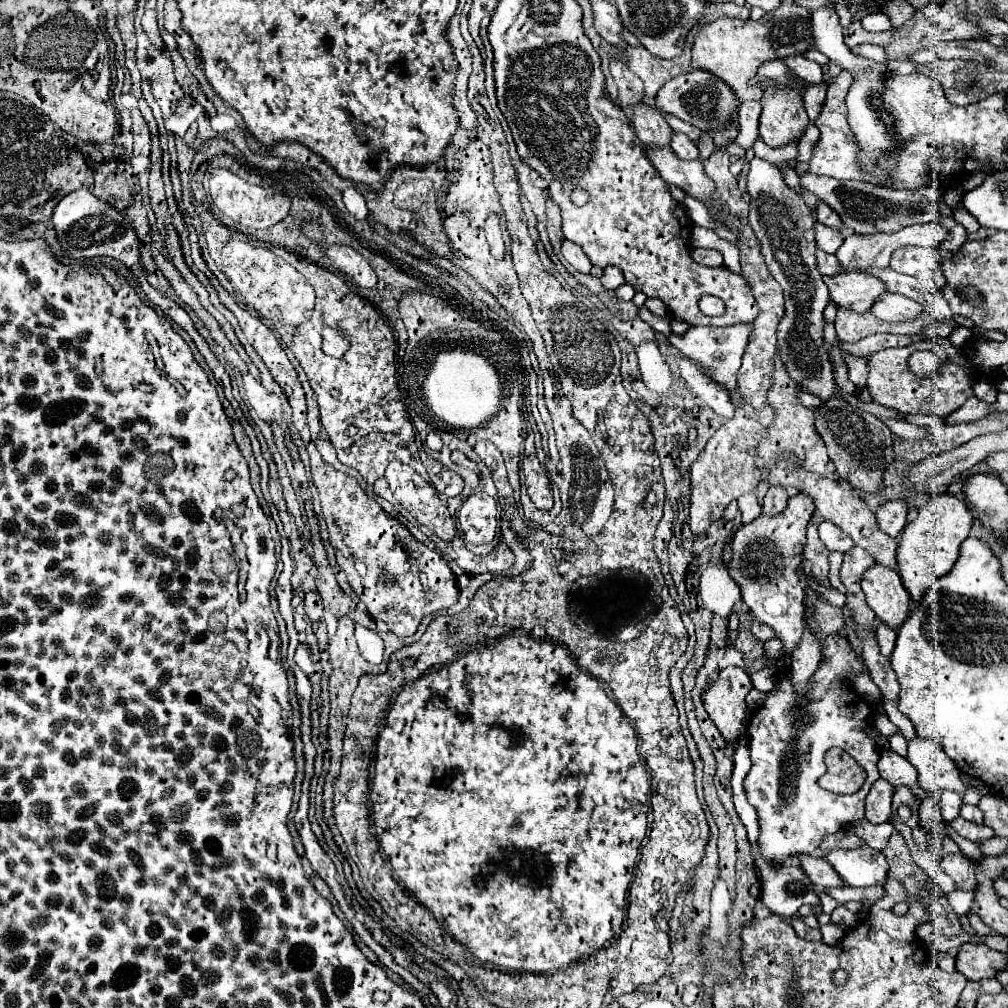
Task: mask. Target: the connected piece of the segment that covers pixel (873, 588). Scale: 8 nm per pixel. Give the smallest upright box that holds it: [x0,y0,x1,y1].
[861,563,911,629]

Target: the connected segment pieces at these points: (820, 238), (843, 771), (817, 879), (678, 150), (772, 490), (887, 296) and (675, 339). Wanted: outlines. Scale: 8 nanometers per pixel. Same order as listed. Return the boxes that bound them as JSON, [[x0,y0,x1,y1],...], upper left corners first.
[[817,223,843,253],[825,747,863,793],[797,855,843,887],[671,133,699,161],[763,487,787,515],[871,293,923,321],[669,323,753,399]]

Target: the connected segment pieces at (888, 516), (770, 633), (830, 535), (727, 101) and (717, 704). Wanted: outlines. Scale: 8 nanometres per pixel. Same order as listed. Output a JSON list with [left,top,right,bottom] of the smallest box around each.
[[877,501,907,537],[751,621,775,641],[819,521,853,553],[655,69,741,133],[701,667,751,743]]

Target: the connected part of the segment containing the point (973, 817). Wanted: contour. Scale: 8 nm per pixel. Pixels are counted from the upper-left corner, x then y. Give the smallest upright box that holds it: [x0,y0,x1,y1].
[961,803,983,825]

